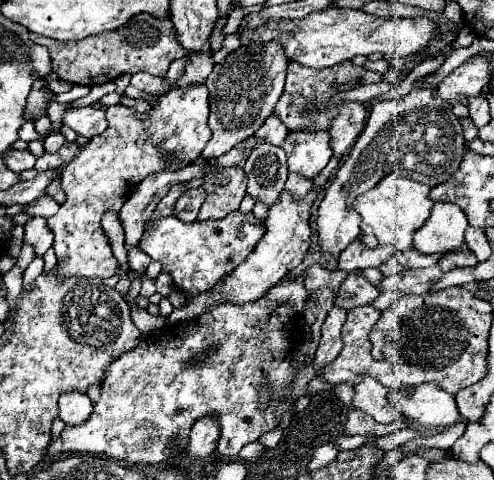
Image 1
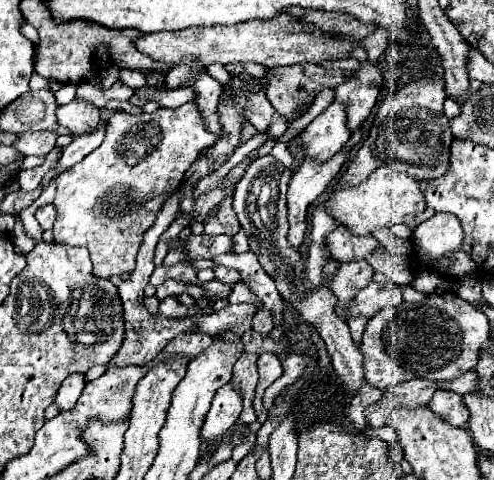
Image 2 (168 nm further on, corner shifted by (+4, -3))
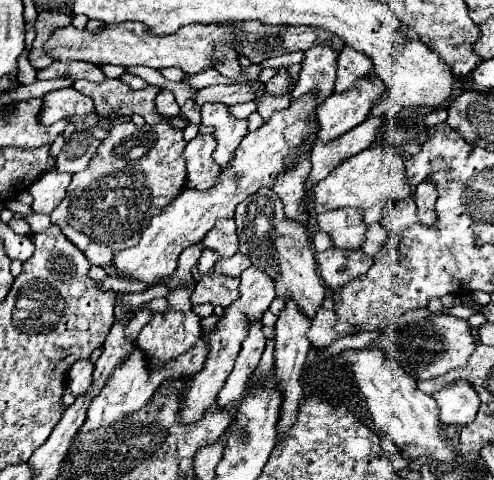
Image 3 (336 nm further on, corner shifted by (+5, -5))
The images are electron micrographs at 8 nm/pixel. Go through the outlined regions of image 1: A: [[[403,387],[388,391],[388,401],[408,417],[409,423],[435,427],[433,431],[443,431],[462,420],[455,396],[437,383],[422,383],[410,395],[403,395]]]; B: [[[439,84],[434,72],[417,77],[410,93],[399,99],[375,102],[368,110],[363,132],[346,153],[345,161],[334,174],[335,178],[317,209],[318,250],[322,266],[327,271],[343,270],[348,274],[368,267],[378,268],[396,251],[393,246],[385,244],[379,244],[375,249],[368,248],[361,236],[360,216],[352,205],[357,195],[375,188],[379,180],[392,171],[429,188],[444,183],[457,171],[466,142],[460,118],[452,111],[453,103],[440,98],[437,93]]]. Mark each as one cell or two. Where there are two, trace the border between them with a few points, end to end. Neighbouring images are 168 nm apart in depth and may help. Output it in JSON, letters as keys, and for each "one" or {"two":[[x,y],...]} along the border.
{"A":"one","B":{"two":[[360,236],[357,236],[338,256],[337,266],[340,269]]}}

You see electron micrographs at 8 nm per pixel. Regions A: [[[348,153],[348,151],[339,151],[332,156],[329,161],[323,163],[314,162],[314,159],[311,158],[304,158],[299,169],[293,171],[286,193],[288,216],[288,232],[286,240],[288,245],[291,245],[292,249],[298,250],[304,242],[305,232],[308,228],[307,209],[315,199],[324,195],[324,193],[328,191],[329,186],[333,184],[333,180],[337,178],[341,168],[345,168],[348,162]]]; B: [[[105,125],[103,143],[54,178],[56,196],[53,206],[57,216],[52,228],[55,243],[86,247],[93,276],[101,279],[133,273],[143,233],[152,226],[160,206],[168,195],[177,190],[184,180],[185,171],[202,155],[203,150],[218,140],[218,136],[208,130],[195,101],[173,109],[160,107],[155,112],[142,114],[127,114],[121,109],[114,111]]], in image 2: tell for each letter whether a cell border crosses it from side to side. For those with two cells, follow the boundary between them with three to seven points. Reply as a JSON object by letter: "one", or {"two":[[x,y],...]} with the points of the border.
{"A":"one","B":"one"}

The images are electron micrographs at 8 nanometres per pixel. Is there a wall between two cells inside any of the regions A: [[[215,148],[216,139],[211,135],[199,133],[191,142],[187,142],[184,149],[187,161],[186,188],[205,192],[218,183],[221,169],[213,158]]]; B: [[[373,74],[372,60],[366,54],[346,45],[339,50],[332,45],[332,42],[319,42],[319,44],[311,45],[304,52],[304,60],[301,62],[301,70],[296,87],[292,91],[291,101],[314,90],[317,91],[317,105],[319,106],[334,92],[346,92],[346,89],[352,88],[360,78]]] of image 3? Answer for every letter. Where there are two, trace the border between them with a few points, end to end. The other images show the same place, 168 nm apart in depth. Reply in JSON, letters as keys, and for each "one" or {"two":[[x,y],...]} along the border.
{"A":"one","B":{"two":[[339,50],[336,58],[334,91]]}}

